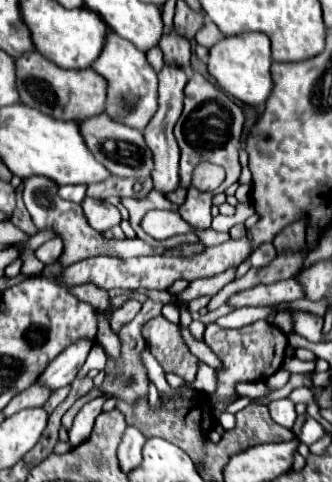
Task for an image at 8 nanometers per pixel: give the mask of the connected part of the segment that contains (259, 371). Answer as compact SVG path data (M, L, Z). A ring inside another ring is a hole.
M266 320L230 330L230 328L222 328L218 324L208 324L206 326L206 334L204 334L206 344L210 346L210 350L214 350L214 354L222 360L224 370L218 370L218 390L216 394L212 394L212 404L216 404L216 400L232 396L236 390L234 386L238 382L258 382L258 380L268 380L274 372L280 370L282 362L284 362L284 350L288 346L286 334L276 328L274 324L268 324Z

